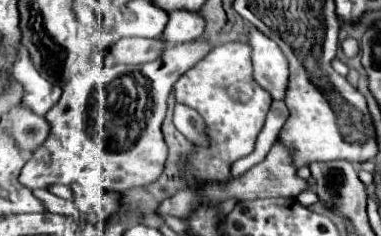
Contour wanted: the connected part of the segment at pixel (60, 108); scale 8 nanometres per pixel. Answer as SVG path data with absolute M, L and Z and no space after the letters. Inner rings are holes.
M193 39L187 43L175 43L159 57L159 61L141 63L141 65L115 65L93 69L85 73L77 73L71 77L67 87L63 87L63 95L59 103L47 111L47 121L51 121L51 137L47 137L47 145L35 151L31 159L25 163L19 175L19 183L27 189L47 189L49 185L61 183L81 183L81 185L97 185L99 193L117 191L123 193L131 187L141 187L153 183L165 165L167 159L167 145L161 135L161 123L167 111L167 97L173 91L177 79L195 67L215 45L203 39ZM87 159L95 159L93 179L87 179Z

